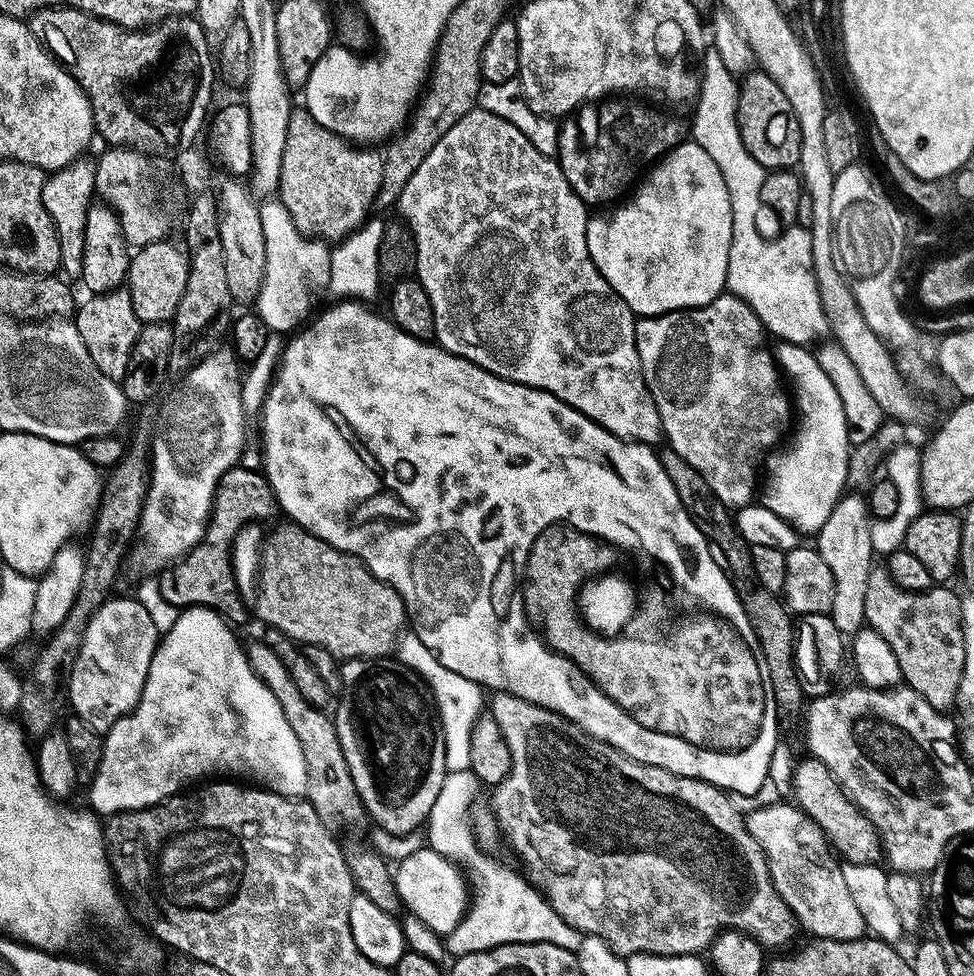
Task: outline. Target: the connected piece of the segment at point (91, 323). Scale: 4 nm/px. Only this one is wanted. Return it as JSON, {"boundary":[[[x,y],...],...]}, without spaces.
{"boundary":[[[124,286],[115,288],[112,292],[92,294],[87,298],[89,300],[85,304],[83,301],[74,312],[78,334],[99,370],[114,381],[123,381],[142,327],[138,314],[134,312],[134,302],[130,300],[130,294]]]}

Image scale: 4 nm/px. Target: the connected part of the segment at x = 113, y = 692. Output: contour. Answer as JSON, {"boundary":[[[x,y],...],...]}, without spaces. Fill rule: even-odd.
{"boundary":[[[136,598],[107,599],[86,626],[84,641],[75,655],[73,670],[69,676],[67,703],[70,708],[72,704],[71,711],[74,715],[88,724],[93,731],[103,734],[114,726],[114,722],[118,722],[118,718],[122,718],[127,712],[132,712],[146,686],[150,662],[156,653],[157,643],[158,633],[154,621]]]}

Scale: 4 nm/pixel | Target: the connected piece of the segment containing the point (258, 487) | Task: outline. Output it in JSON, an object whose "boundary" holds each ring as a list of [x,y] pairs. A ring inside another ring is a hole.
{"boundary":[[[237,466],[222,474],[212,500],[212,517],[198,546],[194,546],[179,560],[169,563],[158,576],[162,596],[174,607],[179,610],[213,608],[233,625],[246,623],[248,616],[250,620],[250,608],[244,605],[240,588],[236,585],[236,572],[232,569],[232,543],[247,524],[277,515],[278,512],[276,495],[267,476],[263,471],[256,469],[255,472],[252,468],[244,467]]]}

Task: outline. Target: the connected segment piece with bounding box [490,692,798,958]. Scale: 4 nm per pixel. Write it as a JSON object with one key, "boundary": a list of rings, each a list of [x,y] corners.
{"boundary":[[[497,692],[491,698],[493,700],[490,715],[492,716],[494,722],[496,722],[501,728],[501,732],[504,735],[506,742],[509,744],[510,758],[512,759],[510,772],[506,779],[501,784],[493,787],[490,792],[490,794],[492,794],[492,807],[490,808],[494,813],[497,823],[499,824],[499,835],[503,837],[505,841],[508,839],[509,846],[512,847],[522,859],[524,859],[524,864],[528,867],[528,872],[526,871],[527,879],[531,881],[537,889],[539,889],[544,899],[548,901],[548,905],[570,926],[574,926],[584,936],[597,936],[598,938],[602,938],[602,942],[606,942],[610,946],[610,950],[614,950],[617,954],[625,958],[629,956],[637,956],[638,954],[654,954],[655,956],[694,956],[697,954],[704,954],[709,951],[710,947],[716,940],[716,937],[725,929],[744,932],[750,938],[756,940],[757,943],[759,943],[765,950],[771,950],[771,948],[778,948],[774,950],[780,950],[784,948],[782,947],[783,944],[791,942],[792,935],[794,935],[795,932],[798,932],[796,918],[793,916],[791,910],[789,910],[786,906],[786,902],[782,902],[782,898],[774,886],[772,875],[768,869],[768,859],[762,850],[762,846],[755,838],[752,837],[752,835],[749,834],[746,827],[745,817],[742,815],[742,812],[740,816],[739,810],[732,805],[733,797],[729,795],[729,793],[725,792],[723,788],[715,788],[713,784],[706,782],[705,780],[695,780],[689,776],[679,776],[678,774],[674,774],[665,768],[659,768],[658,766],[650,766],[649,764],[638,762],[634,758],[630,758],[626,754],[619,752],[614,746],[610,746],[606,742],[602,742],[598,738],[594,738],[589,734],[589,732],[582,730],[578,727],[578,725],[574,722],[570,722],[562,714],[558,714],[549,708],[538,706],[534,702],[526,702],[514,694]]]}

